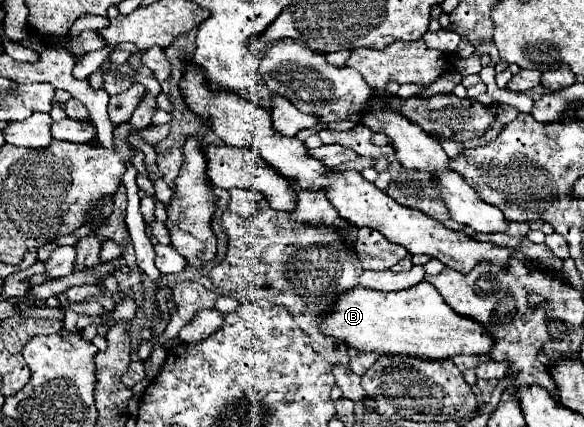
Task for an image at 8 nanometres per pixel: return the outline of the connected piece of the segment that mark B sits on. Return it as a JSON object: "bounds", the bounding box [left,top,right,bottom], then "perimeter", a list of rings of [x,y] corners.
{"bounds":[319,282,493,360],"perimeter":[[[421,282],[399,292],[355,286],[353,290],[337,296],[333,308],[325,318],[321,318],[319,328],[325,336],[343,340],[349,348],[359,352],[419,354],[441,360],[455,354],[487,354],[493,346],[493,338],[487,330],[479,322],[451,310],[429,282]]]}

